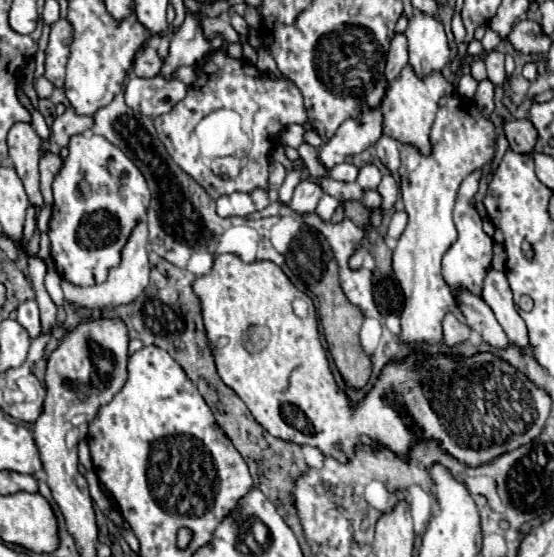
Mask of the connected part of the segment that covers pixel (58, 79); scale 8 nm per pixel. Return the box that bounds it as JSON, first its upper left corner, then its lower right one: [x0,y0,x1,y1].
[44,19,74,87]

